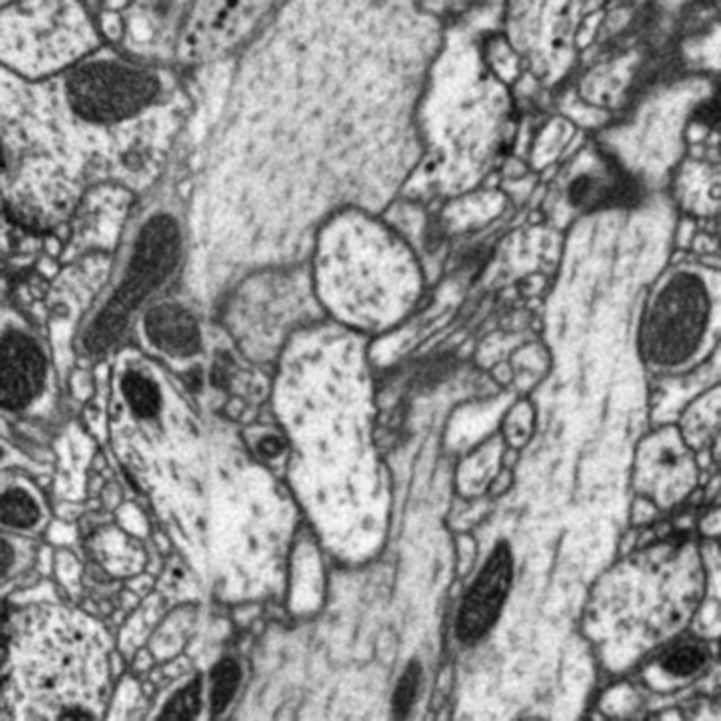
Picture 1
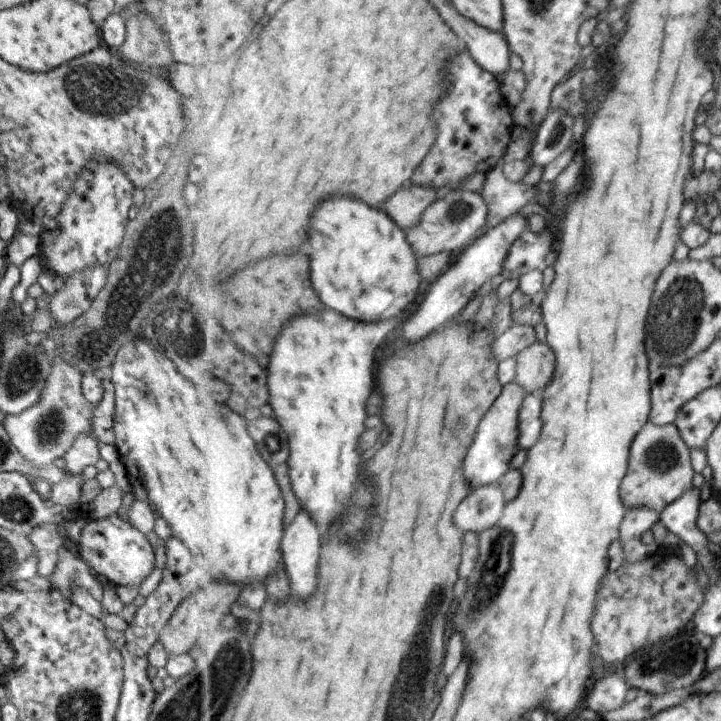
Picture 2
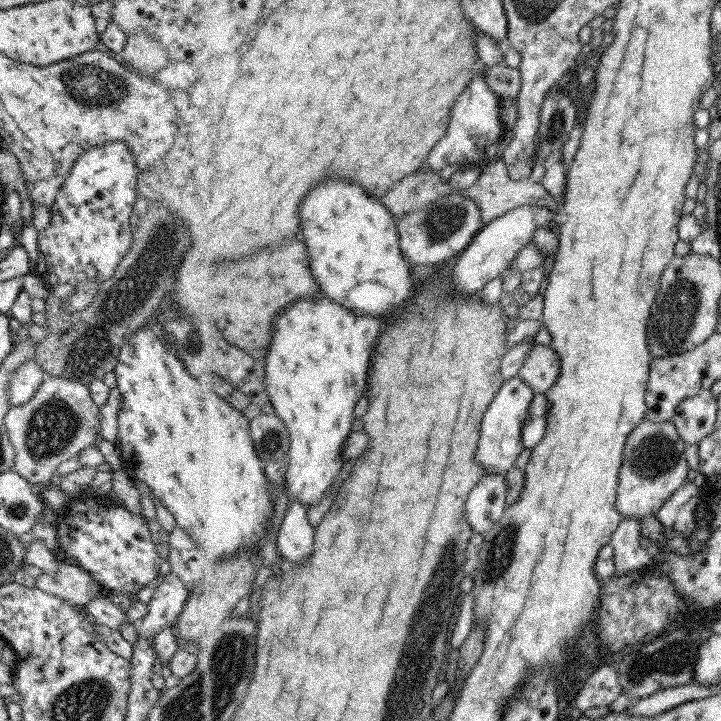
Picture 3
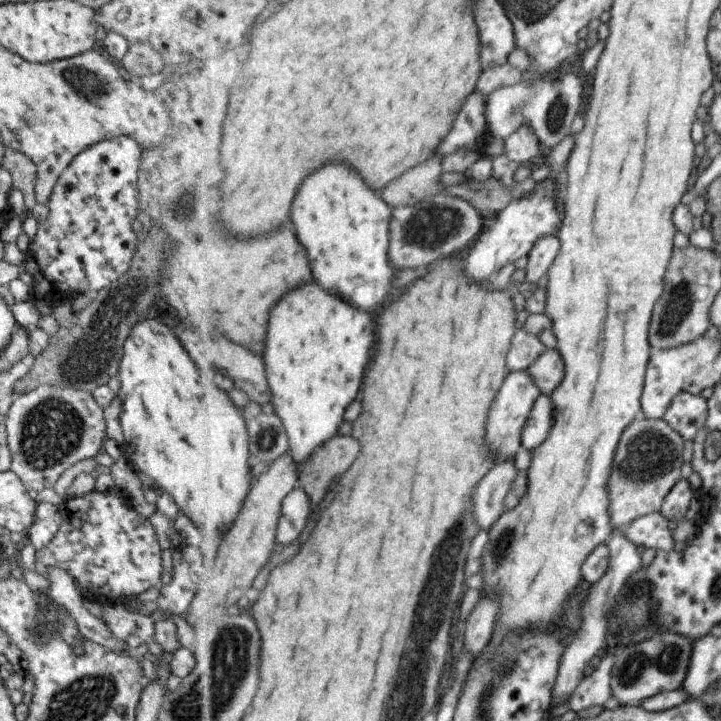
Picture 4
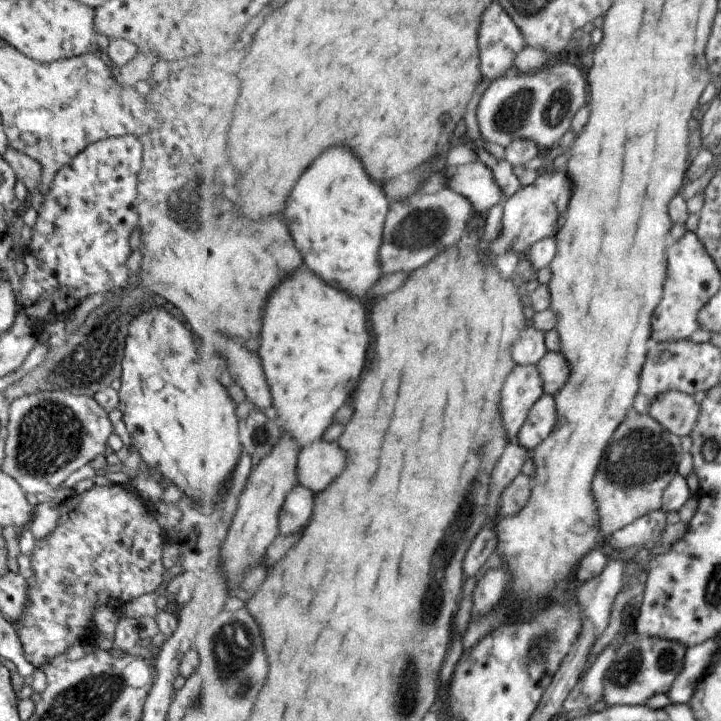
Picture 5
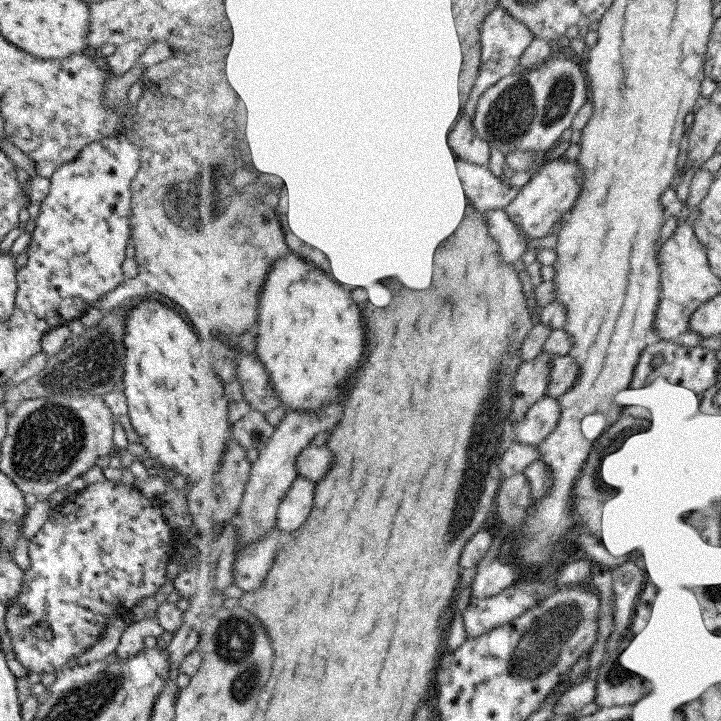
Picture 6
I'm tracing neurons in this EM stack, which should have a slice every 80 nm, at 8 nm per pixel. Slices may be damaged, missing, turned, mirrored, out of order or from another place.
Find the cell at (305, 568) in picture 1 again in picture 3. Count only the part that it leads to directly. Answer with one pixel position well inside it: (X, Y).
(296, 538)

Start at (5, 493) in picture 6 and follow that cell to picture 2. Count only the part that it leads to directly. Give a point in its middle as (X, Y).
(5, 499)

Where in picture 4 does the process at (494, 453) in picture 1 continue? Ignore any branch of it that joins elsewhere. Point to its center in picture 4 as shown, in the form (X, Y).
(516, 403)

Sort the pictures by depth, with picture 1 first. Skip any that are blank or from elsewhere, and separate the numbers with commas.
1, 2, 3, 4, 5, 6

